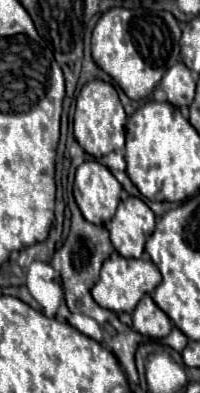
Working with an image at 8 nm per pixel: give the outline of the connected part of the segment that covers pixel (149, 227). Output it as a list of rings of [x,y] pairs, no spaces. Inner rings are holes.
[[[140,198],[120,202],[110,220],[110,240],[116,252],[124,258],[140,258],[146,238],[154,232],[154,212]]]

